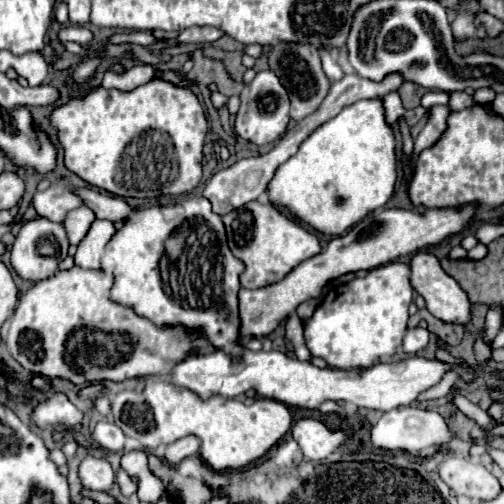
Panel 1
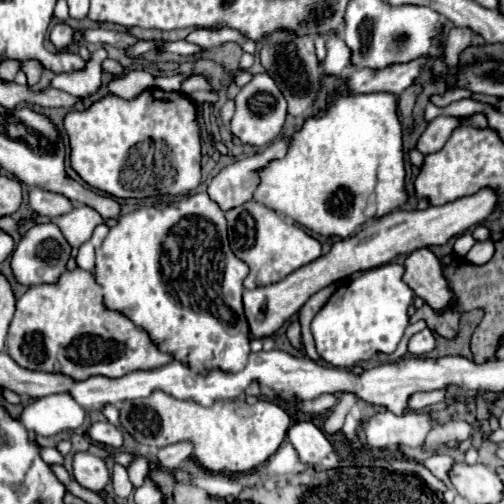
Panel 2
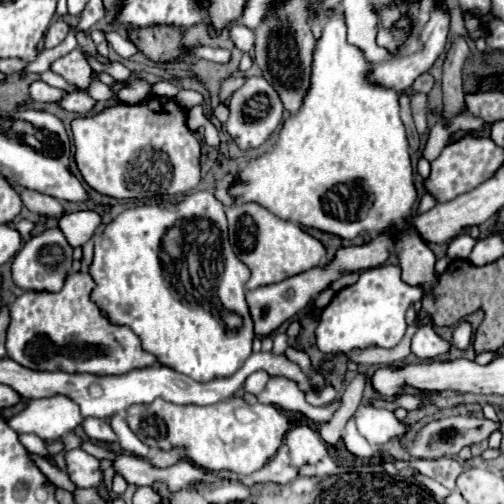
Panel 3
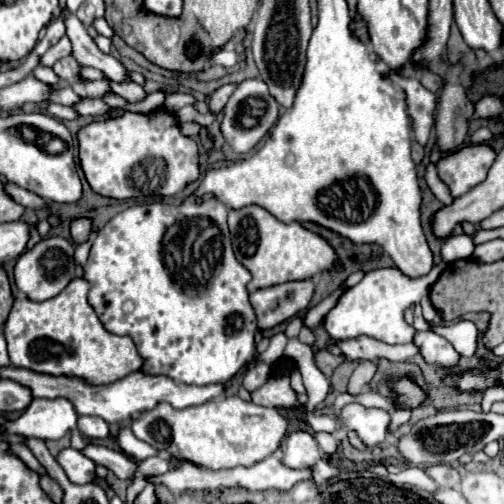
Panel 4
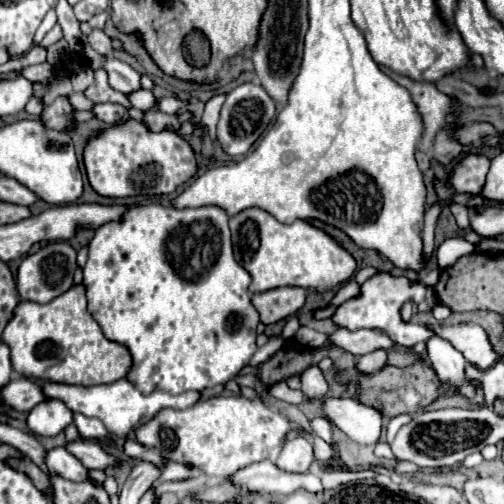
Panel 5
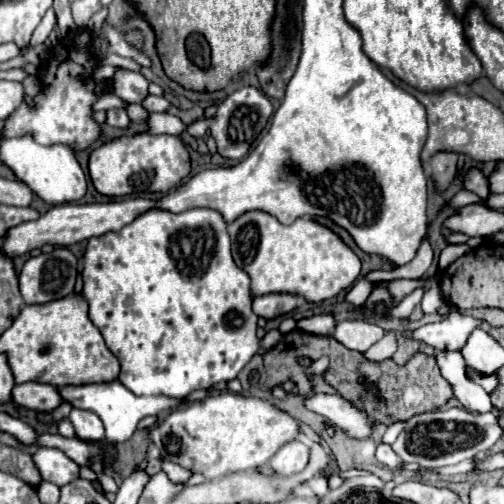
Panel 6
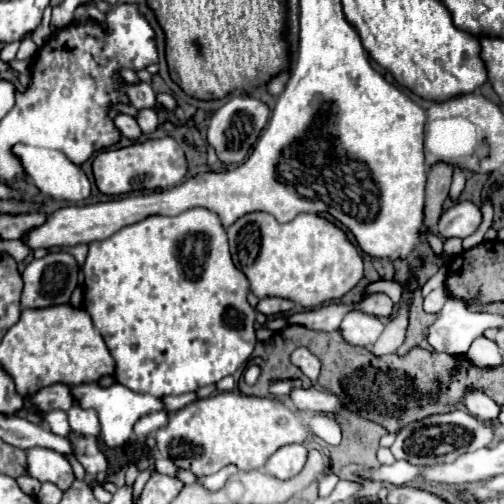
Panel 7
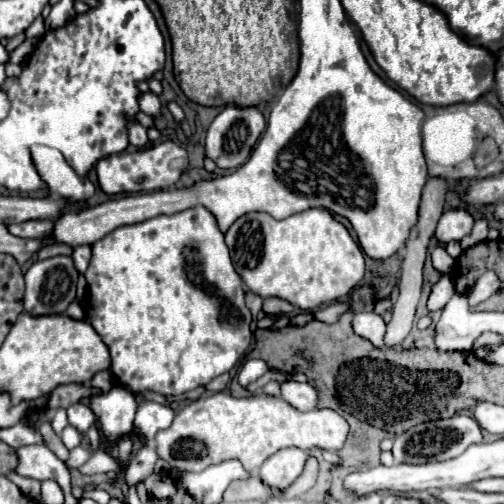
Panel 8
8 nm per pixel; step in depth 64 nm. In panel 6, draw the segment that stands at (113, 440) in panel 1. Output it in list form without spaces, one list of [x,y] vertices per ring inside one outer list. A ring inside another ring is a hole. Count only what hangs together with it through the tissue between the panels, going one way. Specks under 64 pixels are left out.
[[[72,408],[72,412],[68,414],[68,420],[72,422],[72,426],[76,430],[76,436],[80,440],[98,442],[98,440],[104,438],[104,426],[100,424],[100,418],[94,412]]]

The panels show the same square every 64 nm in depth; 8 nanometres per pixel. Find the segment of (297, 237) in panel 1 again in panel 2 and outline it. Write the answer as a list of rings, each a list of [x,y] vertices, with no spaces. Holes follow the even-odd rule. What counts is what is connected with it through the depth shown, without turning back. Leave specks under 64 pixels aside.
[[[256,200],[244,202],[242,206],[228,210],[226,220],[230,248],[250,268],[250,274],[244,280],[246,288],[258,288],[280,282],[284,276],[322,256],[322,246],[316,238],[308,236],[298,224],[286,220],[284,216],[280,216],[278,212],[270,210],[268,206]]]

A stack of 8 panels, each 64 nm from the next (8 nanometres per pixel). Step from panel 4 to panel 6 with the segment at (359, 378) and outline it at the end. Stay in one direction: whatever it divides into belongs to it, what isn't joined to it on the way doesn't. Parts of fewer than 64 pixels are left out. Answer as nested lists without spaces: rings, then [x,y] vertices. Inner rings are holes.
[[[388,330],[374,346],[370,346],[366,350],[366,358],[372,362],[382,362],[386,358],[390,358],[398,348],[398,336],[394,330]]]

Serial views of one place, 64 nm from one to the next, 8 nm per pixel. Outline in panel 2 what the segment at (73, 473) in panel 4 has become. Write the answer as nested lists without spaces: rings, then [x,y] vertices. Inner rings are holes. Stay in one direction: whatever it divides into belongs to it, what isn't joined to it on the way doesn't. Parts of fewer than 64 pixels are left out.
[[[76,452],[72,456],[72,468],[74,468],[76,482],[92,492],[104,490],[104,486],[110,482],[110,472],[104,460],[88,452]]]

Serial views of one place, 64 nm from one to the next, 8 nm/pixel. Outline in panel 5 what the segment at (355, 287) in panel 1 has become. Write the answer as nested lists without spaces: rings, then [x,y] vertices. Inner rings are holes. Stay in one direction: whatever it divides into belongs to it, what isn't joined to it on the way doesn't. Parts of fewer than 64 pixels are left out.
[[[386,272],[366,280],[362,284],[362,294],[354,300],[344,302],[342,306],[336,308],[334,314],[334,322],[338,326],[344,326],[348,330],[358,330],[358,328],[378,328],[382,332],[386,332],[394,342],[404,344],[404,346],[414,346],[418,342],[428,342],[434,334],[434,330],[430,330],[428,326],[416,326],[416,324],[406,324],[400,318],[400,308],[404,302],[412,301],[414,303],[422,302],[425,298],[429,287],[420,286],[416,282],[410,282],[408,278],[394,278]]]

